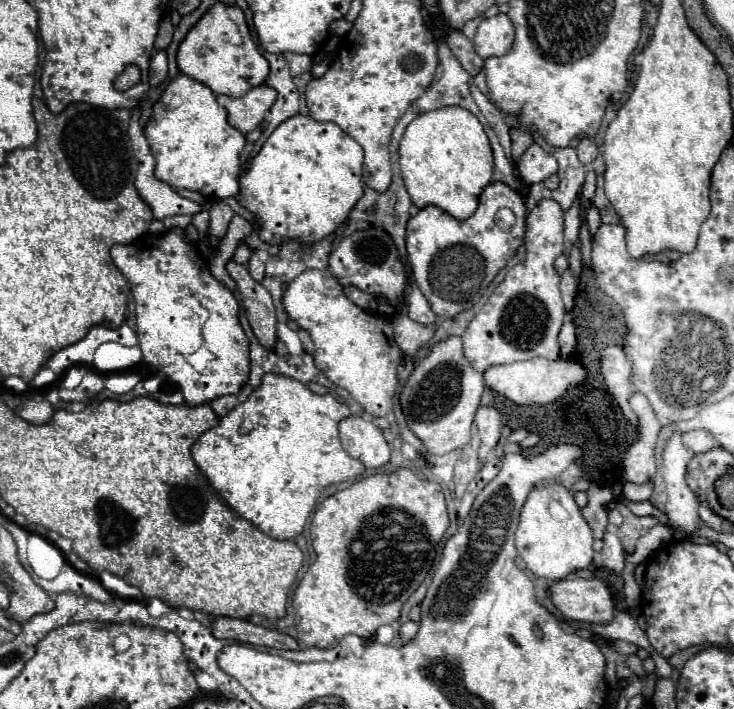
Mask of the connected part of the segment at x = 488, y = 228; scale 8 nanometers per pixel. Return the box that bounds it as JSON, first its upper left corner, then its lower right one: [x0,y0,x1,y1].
[408,182,526,318]

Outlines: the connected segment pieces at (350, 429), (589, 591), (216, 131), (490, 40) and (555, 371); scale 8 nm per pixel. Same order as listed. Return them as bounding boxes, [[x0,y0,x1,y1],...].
[[338,416,390,468],[550,578,616,624],[144,74,246,200],[474,14,514,58],[484,358,588,406]]

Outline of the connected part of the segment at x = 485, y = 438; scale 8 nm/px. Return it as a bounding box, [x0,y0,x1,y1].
[474,406,502,460]

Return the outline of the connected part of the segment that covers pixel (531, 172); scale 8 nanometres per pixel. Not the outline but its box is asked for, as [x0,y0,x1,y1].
[518,144,558,180]

